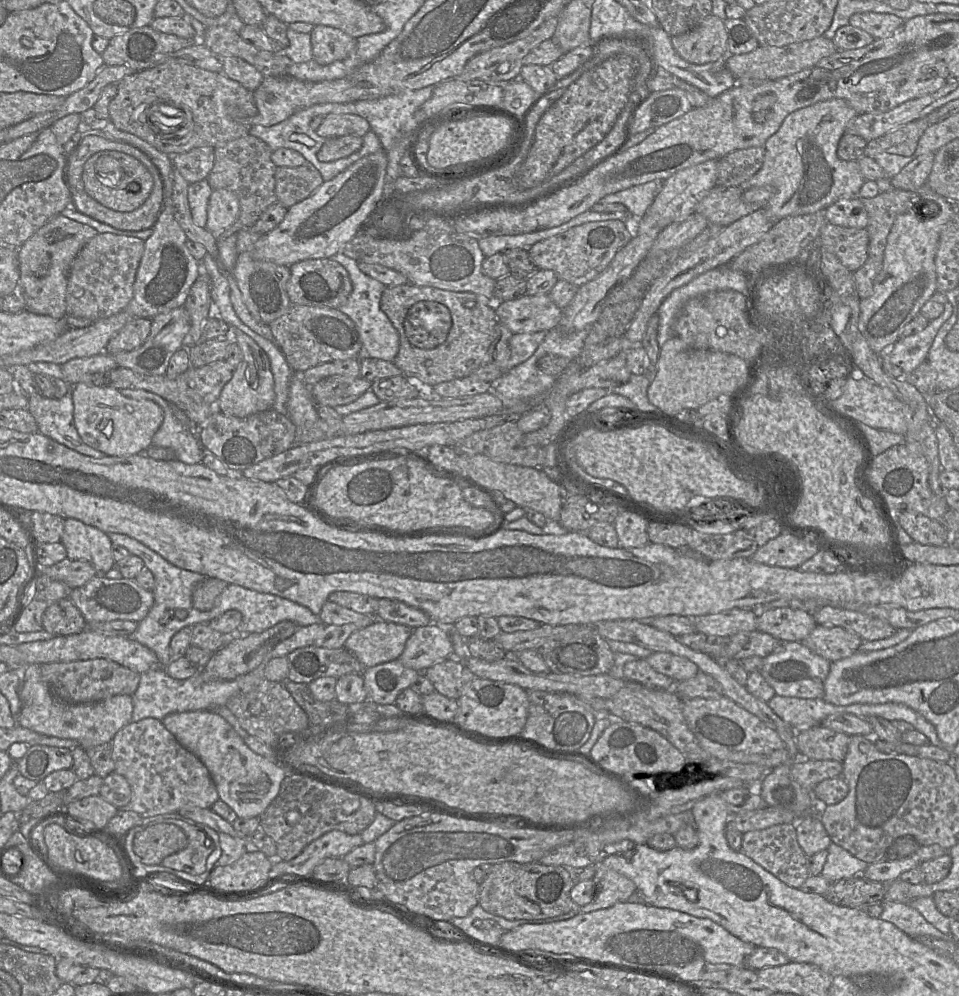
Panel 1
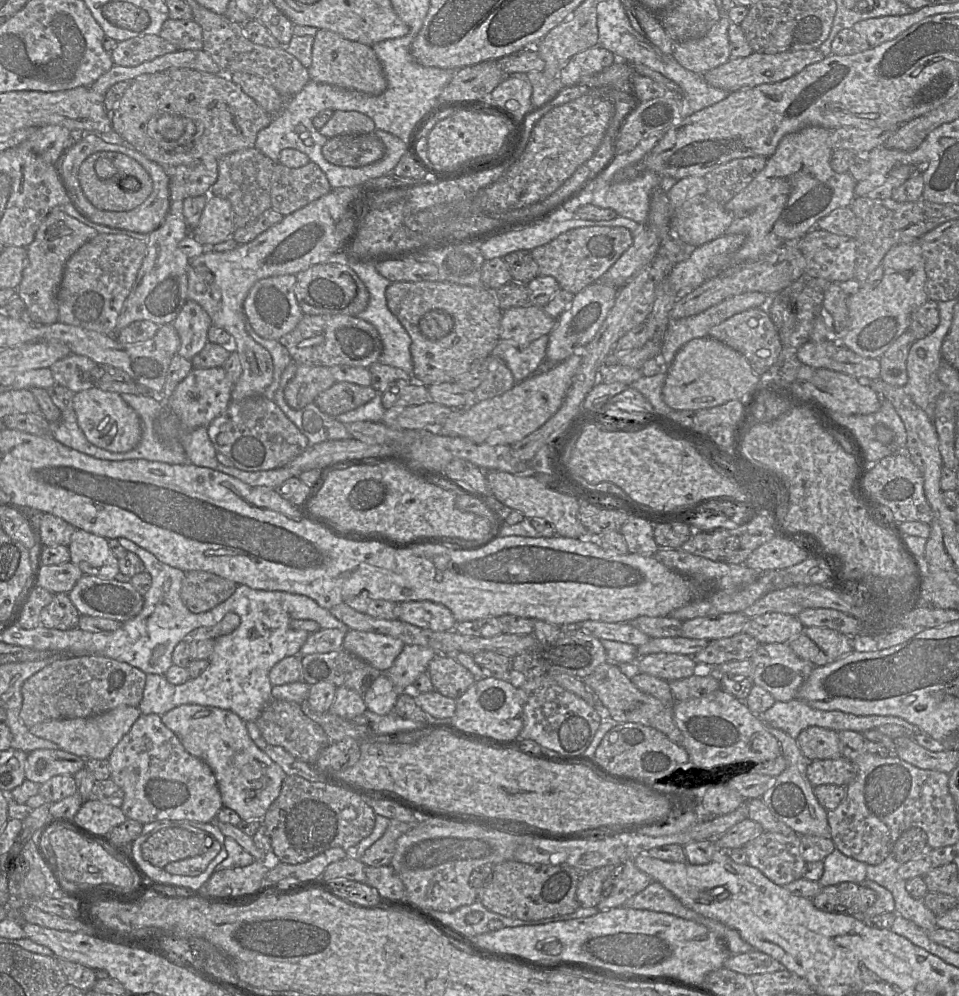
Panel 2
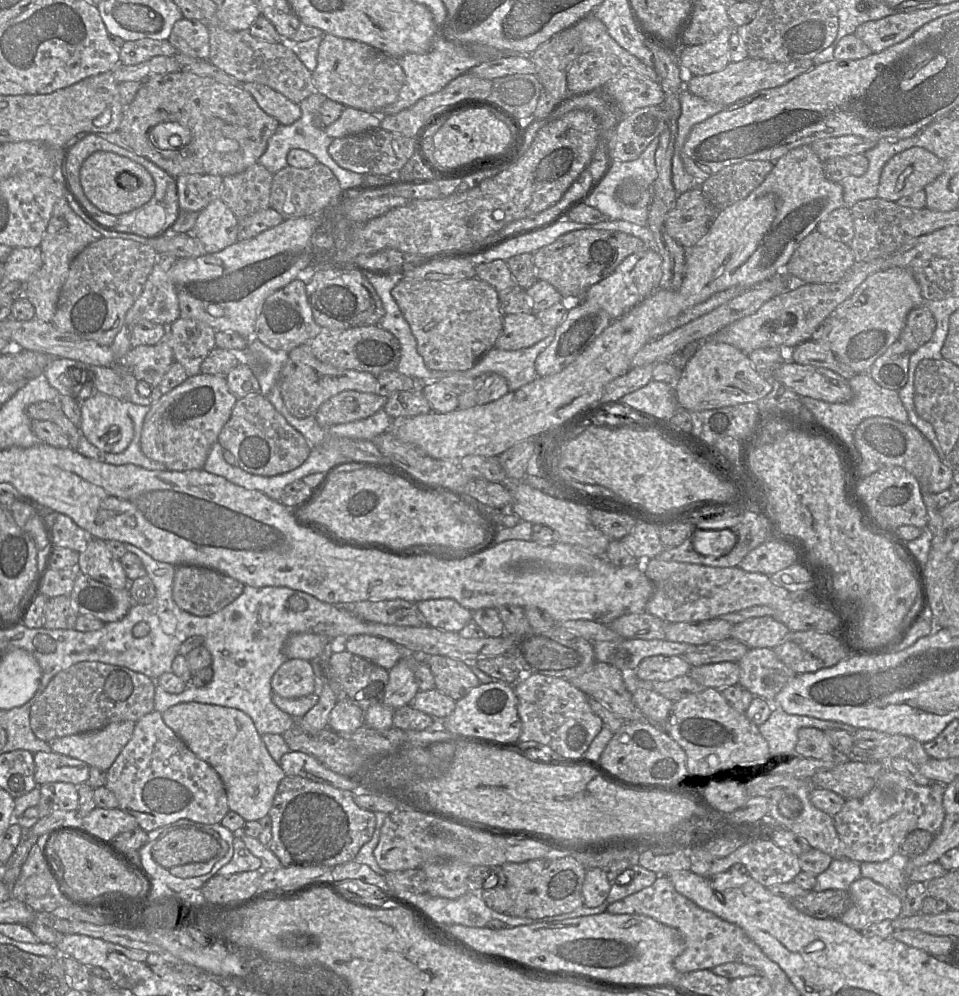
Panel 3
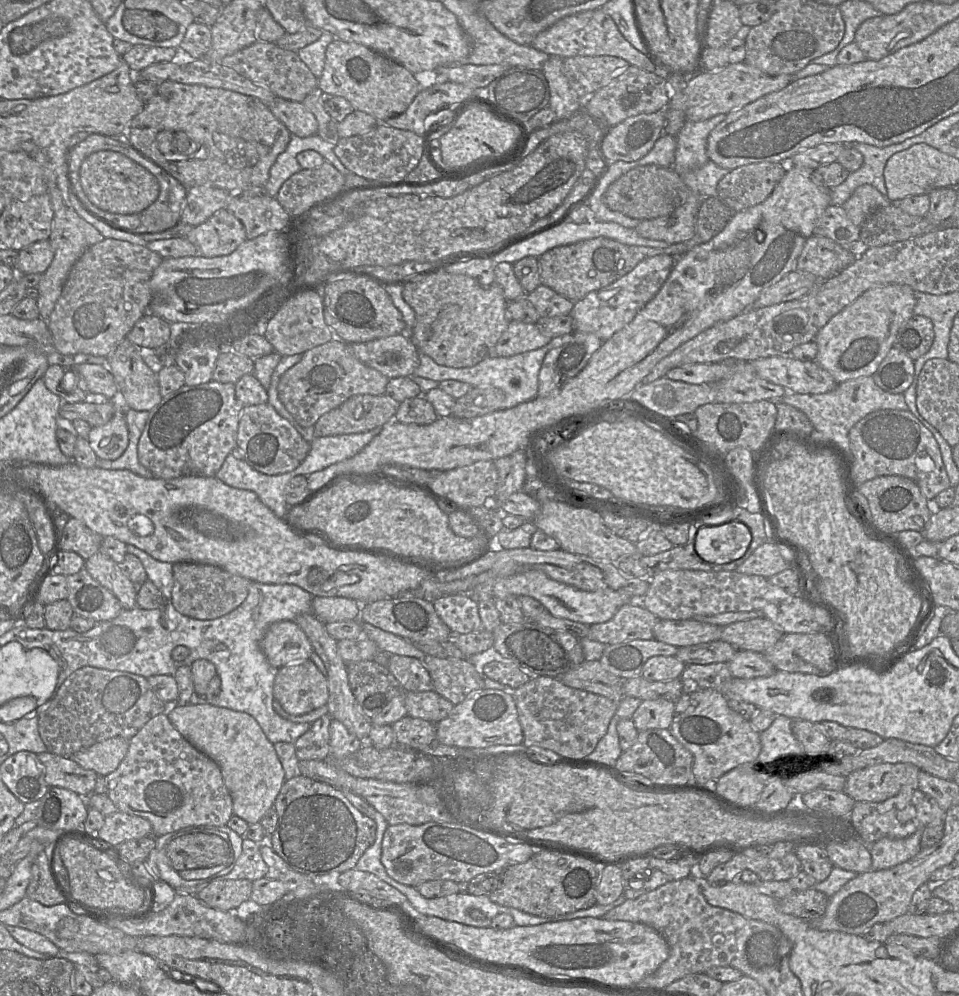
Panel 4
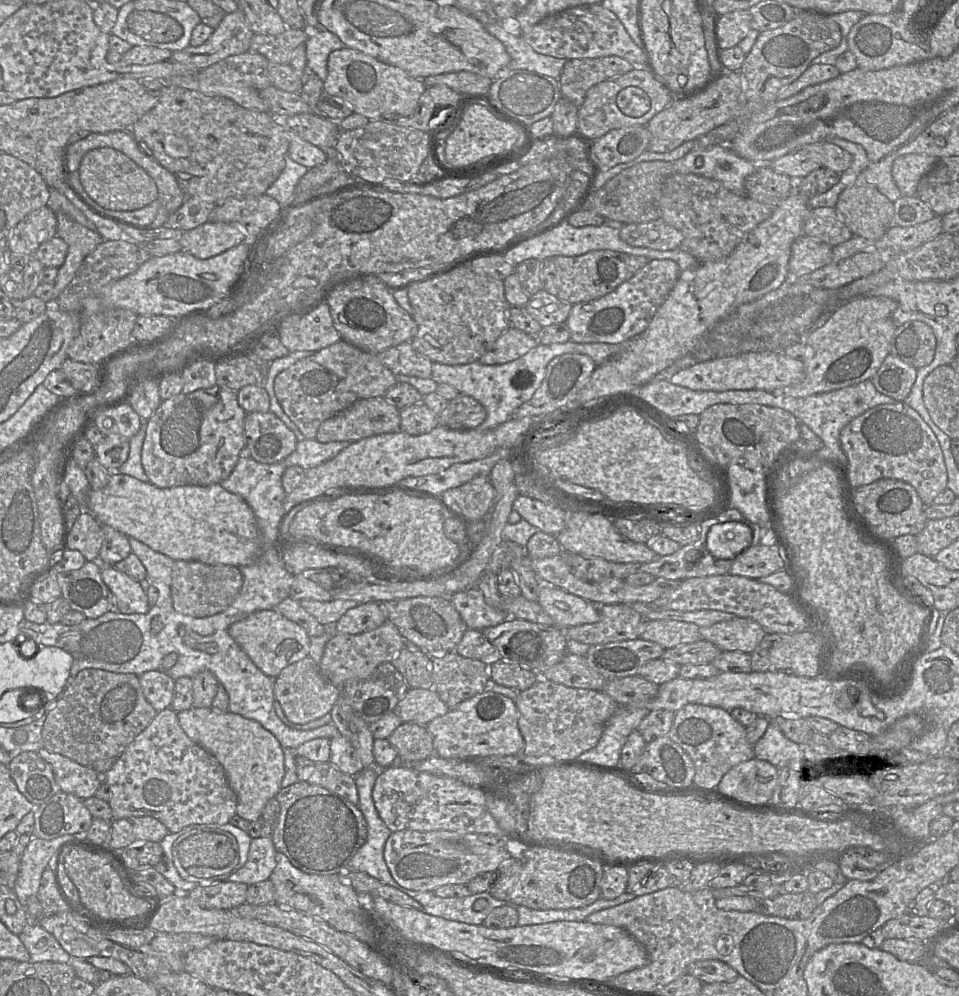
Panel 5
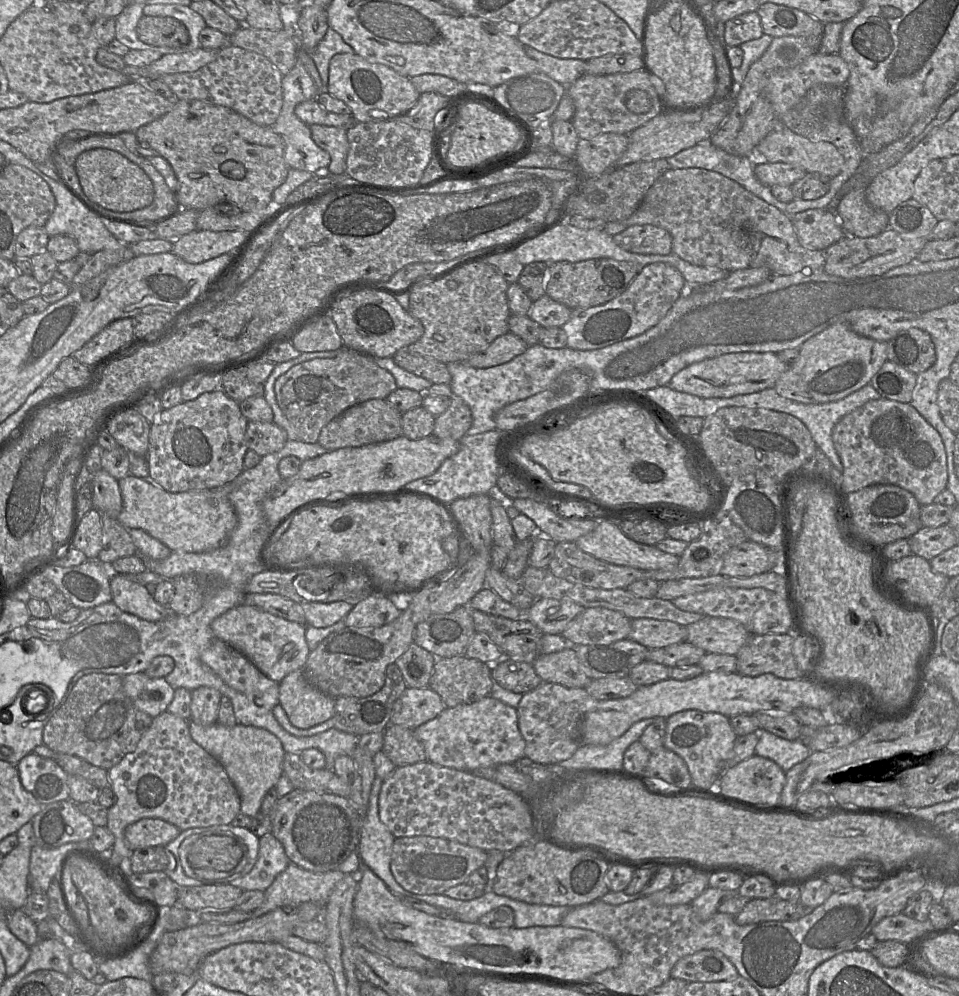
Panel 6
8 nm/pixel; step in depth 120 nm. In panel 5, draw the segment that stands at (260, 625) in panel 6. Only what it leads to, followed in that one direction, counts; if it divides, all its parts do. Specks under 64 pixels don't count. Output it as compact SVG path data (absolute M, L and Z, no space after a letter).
M276 609L254 612L245 619L233 623L228 633L253 663L273 679L285 667L309 656L311 637L303 627L287 619Z

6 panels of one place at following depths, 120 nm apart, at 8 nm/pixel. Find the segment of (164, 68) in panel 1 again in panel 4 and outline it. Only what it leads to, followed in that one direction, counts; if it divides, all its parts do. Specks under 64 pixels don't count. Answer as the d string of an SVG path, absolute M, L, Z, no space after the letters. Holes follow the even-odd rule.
M174 81L155 83L153 96L131 120L126 131L126 142L140 154L177 179L187 189L194 186L213 186L229 193L242 193L250 188L264 187L271 167L287 148L291 134L259 99L238 92L203 85ZM164 131L185 132L198 145L198 150L183 160L167 158L158 147L158 134Z

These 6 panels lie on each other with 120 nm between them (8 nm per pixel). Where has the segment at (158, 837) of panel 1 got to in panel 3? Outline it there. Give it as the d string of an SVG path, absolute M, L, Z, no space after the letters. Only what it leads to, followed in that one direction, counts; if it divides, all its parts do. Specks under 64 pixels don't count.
M180 828L162 836L152 847L153 859L162 867L207 862L222 850L222 858L228 851L228 843L220 838L196 830Z

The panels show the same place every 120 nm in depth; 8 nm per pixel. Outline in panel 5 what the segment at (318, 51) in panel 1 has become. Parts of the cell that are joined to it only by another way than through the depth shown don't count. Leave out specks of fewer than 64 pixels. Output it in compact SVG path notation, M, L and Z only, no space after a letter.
M343 48L329 54L323 91L344 100L353 112L373 122L394 122L415 111L426 86L423 79L410 76L400 68L385 64L360 51Z

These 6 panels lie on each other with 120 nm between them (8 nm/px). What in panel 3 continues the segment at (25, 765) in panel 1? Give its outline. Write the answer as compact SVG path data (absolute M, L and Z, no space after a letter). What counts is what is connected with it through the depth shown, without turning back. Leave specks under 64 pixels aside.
M55 752L34 753L35 781L38 785L49 782L67 782L76 786L87 783L90 766L76 758Z

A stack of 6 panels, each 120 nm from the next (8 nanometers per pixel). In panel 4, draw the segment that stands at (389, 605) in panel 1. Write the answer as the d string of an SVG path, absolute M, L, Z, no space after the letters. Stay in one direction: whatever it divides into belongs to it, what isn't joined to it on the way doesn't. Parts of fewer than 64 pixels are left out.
M447 595L433 600L437 615L453 635L484 630L478 602L468 595Z

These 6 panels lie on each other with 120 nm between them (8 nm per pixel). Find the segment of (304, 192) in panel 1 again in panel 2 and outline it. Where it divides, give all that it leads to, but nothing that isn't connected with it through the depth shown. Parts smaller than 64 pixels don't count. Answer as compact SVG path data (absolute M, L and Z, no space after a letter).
M314 162L300 168L276 163L271 178L271 205L283 216L328 194L332 187L326 174Z

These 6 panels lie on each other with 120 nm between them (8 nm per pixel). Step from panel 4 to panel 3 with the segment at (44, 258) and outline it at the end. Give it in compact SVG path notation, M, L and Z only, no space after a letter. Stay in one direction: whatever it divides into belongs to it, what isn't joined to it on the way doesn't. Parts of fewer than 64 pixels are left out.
M39 247L14 248L3 263L4 279L25 284L30 276L41 268L42 264L42 252Z

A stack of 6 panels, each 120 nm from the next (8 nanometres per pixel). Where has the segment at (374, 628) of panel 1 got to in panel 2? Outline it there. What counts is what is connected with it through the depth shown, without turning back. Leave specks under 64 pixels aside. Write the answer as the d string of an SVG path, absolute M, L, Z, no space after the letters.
M348 630L342 648L385 673L393 665L404 646L403 641L388 635Z

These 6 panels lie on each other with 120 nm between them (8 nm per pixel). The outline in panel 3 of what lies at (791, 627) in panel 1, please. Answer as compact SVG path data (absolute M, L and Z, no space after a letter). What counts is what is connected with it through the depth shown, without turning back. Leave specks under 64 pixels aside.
M762 616L735 624L731 637L741 641L749 649L774 649L789 633L789 628L775 617Z

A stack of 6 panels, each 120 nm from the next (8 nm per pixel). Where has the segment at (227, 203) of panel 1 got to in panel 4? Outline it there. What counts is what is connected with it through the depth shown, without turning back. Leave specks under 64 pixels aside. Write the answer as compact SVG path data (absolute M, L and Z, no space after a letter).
M222 208L195 226L187 239L207 258L229 255L247 240L242 222L228 209Z

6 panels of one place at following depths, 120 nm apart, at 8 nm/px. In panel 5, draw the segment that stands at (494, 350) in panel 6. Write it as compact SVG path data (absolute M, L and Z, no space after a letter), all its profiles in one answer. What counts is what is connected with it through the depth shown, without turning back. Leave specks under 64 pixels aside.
M510 326L478 360L484 365L514 361L537 346L536 337Z

